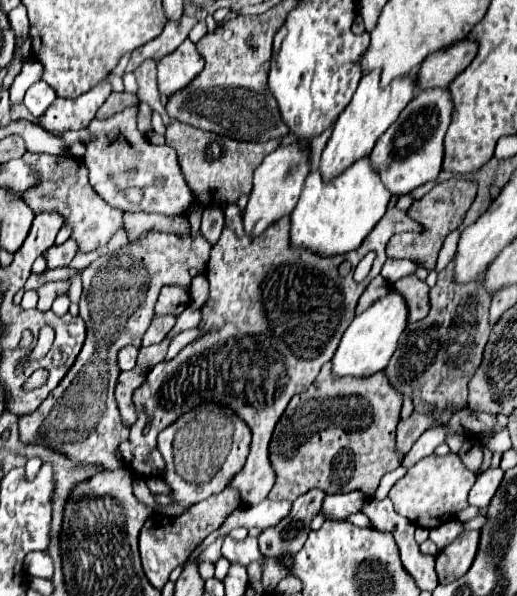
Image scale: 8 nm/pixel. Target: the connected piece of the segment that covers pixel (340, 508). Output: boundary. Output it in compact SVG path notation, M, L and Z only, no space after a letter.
M340 493L340 495L326 495L322 511L330 513L338 519L344 519L346 515L352 515L360 511L362 505L362 493Z

